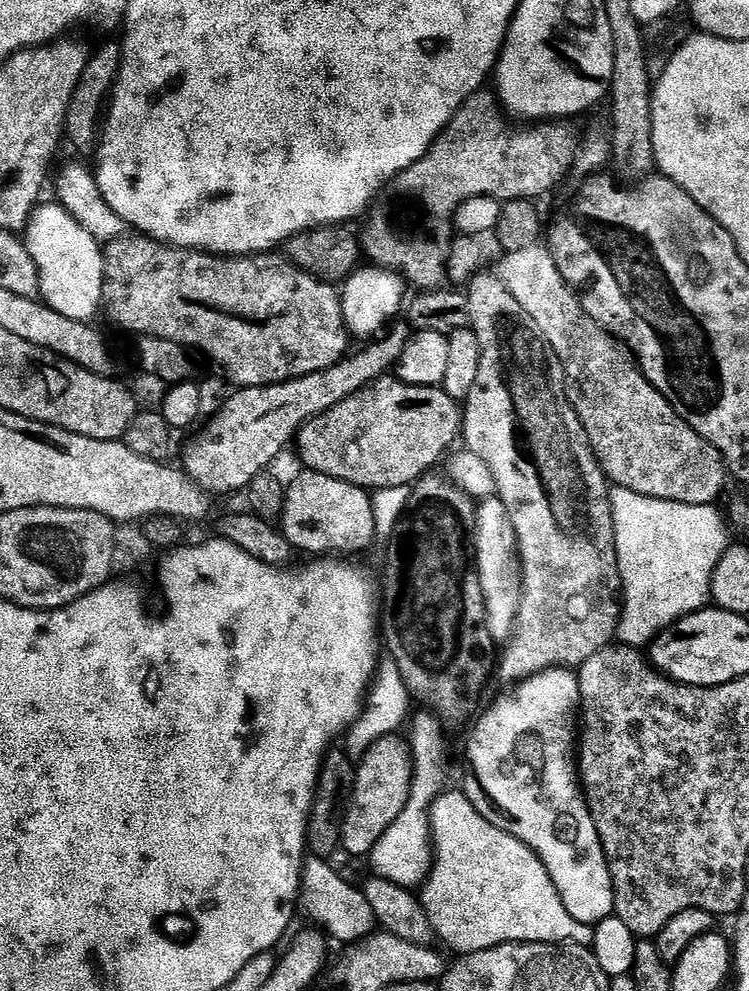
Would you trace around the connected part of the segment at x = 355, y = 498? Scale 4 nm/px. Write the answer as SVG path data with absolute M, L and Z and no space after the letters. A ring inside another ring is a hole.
M300 470L284 494L283 534L297 553L313 552L316 558L327 557L327 552L345 552L348 556L364 552L376 536L376 512L368 496L365 489L350 482Z

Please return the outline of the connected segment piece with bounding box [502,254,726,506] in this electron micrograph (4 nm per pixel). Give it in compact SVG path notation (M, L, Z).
M544 254L540 268L506 269L502 282L564 367L568 401L578 414L592 449L596 451L596 460L609 481L615 487L634 490L634 494L650 498L682 502L690 506L715 505L726 477L726 465L720 452L676 413L671 402L646 379L627 347L586 314L580 305L579 295L566 282L566 278L562 278L551 254Z

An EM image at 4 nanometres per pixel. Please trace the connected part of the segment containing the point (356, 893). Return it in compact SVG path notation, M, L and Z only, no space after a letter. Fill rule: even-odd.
M324 858L305 859L300 874L299 903L308 911L313 925L319 926L333 941L341 940L344 944L352 944L363 936L371 937L377 927L374 910L370 910L370 902L366 902L363 891L356 888L348 880L343 880L329 861Z

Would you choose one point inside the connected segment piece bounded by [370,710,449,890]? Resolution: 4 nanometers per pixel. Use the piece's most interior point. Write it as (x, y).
(404, 855)

